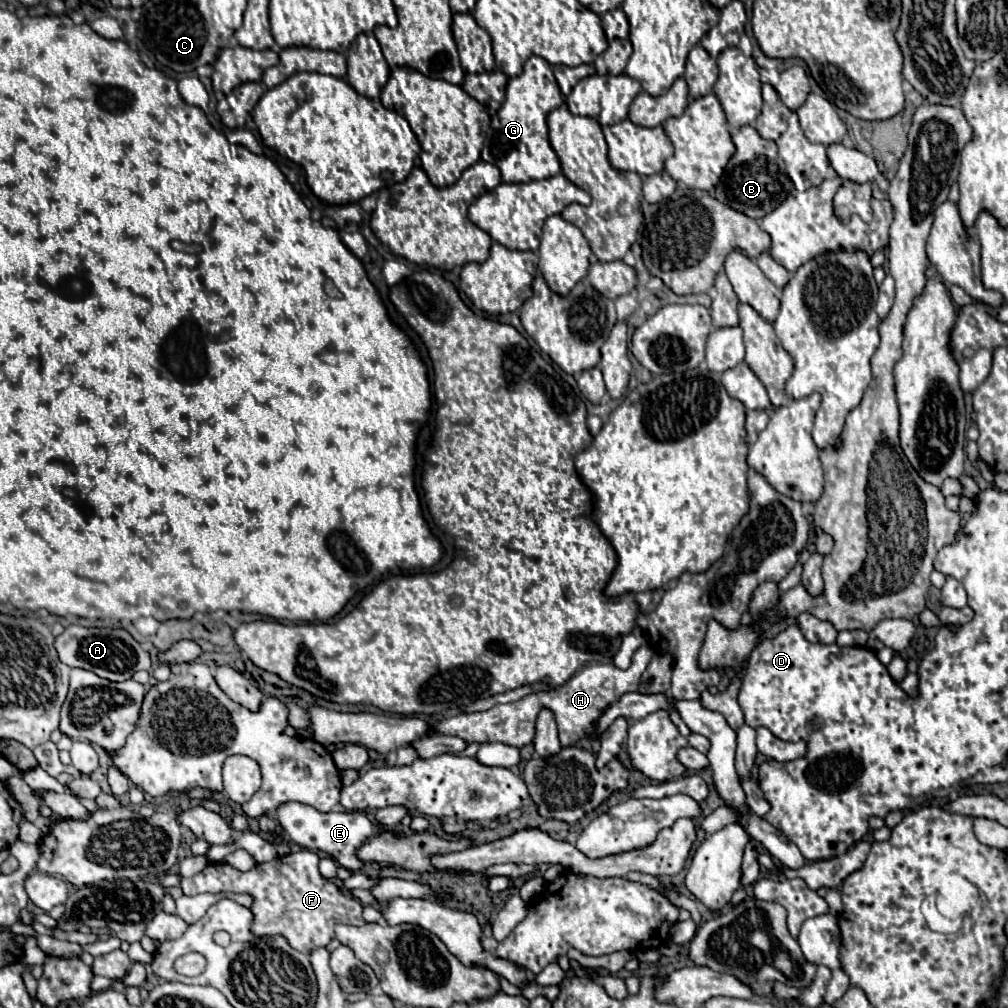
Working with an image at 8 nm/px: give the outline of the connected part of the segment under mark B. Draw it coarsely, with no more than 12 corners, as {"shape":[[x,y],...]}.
{"shape":[[754,127],[732,135],[736,153],[716,199],[762,219],[794,185],[776,143]]}

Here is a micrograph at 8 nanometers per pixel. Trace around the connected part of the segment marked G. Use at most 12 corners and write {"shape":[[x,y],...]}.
{"shape":[[532,55],[506,87],[482,159],[502,181],[560,173],[546,115],[564,103]]}

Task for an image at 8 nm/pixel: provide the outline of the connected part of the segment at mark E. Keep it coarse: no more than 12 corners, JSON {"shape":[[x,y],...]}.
{"shape":[[282,803],[274,819],[302,849],[350,871],[354,851],[380,831],[366,813],[320,813]]}

